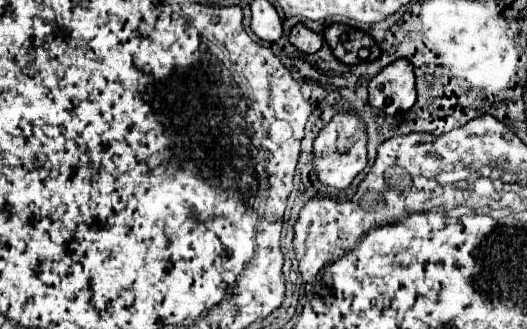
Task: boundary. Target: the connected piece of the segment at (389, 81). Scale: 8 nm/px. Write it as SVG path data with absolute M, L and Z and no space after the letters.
M397 59L369 81L369 105L385 115L399 115L415 103L415 75L407 59Z

